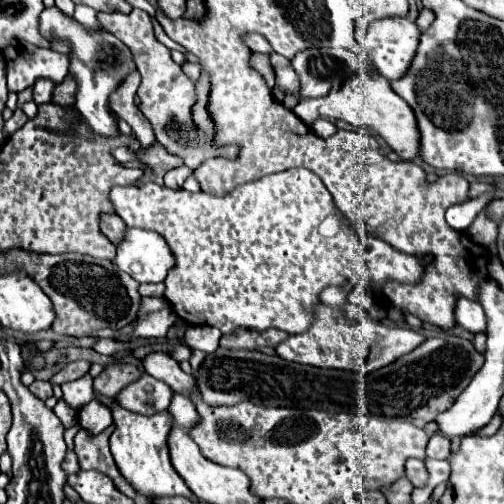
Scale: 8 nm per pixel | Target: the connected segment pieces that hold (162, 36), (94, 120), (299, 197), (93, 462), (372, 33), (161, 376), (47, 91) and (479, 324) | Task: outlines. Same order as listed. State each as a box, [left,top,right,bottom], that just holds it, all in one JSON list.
[[154,26,187,53],[40,6,134,136],[108,168,428,334],[74,426,136,498],[364,16,420,80],[142,352,198,396],[34,80,54,104],[454,296,486,334]]

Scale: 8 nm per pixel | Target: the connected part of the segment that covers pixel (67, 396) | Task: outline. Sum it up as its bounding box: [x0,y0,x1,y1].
[62,374,94,410]

